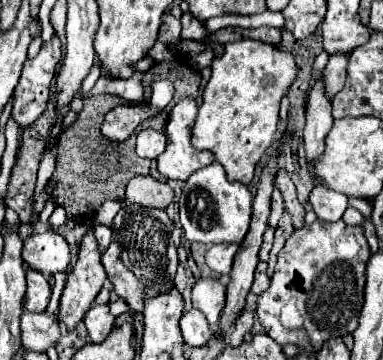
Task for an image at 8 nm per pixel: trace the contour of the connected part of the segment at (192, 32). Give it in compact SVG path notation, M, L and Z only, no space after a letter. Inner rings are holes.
M182 16L180 18L182 20L182 34L180 34L180 38L184 40L184 38L206 38L208 36L208 32L204 30L204 26L202 26L202 22L198 22L194 16Z

